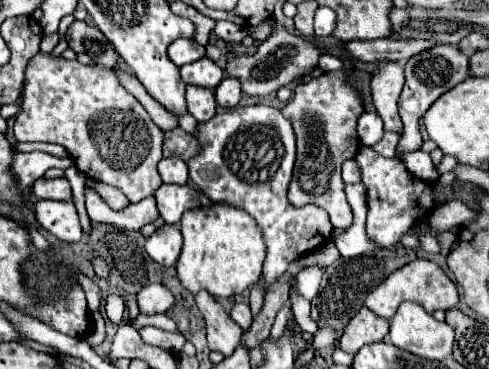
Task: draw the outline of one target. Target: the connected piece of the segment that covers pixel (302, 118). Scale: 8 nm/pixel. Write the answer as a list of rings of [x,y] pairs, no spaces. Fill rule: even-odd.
[[[341,57],[341,61],[341,71],[329,71],[297,85],[293,99],[285,103],[281,113],[293,123],[297,137],[297,161],[293,179],[289,183],[289,201],[307,201],[311,205],[319,205],[329,213],[333,227],[347,229],[353,223],[353,213],[345,197],[341,165],[343,161],[355,157],[355,153],[361,149],[355,127],[365,109],[361,91],[347,83],[347,73],[353,71],[353,61],[347,57]]]

